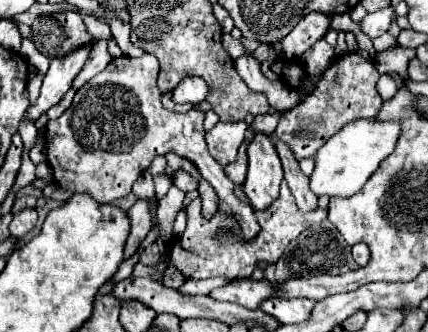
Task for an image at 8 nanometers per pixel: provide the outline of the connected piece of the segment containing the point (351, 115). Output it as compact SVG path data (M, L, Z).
M351 52L339 60L335 60L325 74L321 76L319 84L311 88L311 92L303 98L301 104L295 108L283 112L283 118L275 130L275 136L279 132L279 138L291 146L295 152L295 158L307 158L315 156L317 150L335 134L339 132L347 122L355 118L375 116L381 108L381 96L375 90L375 84L379 80L379 72L375 70L373 62L359 56L357 52Z

